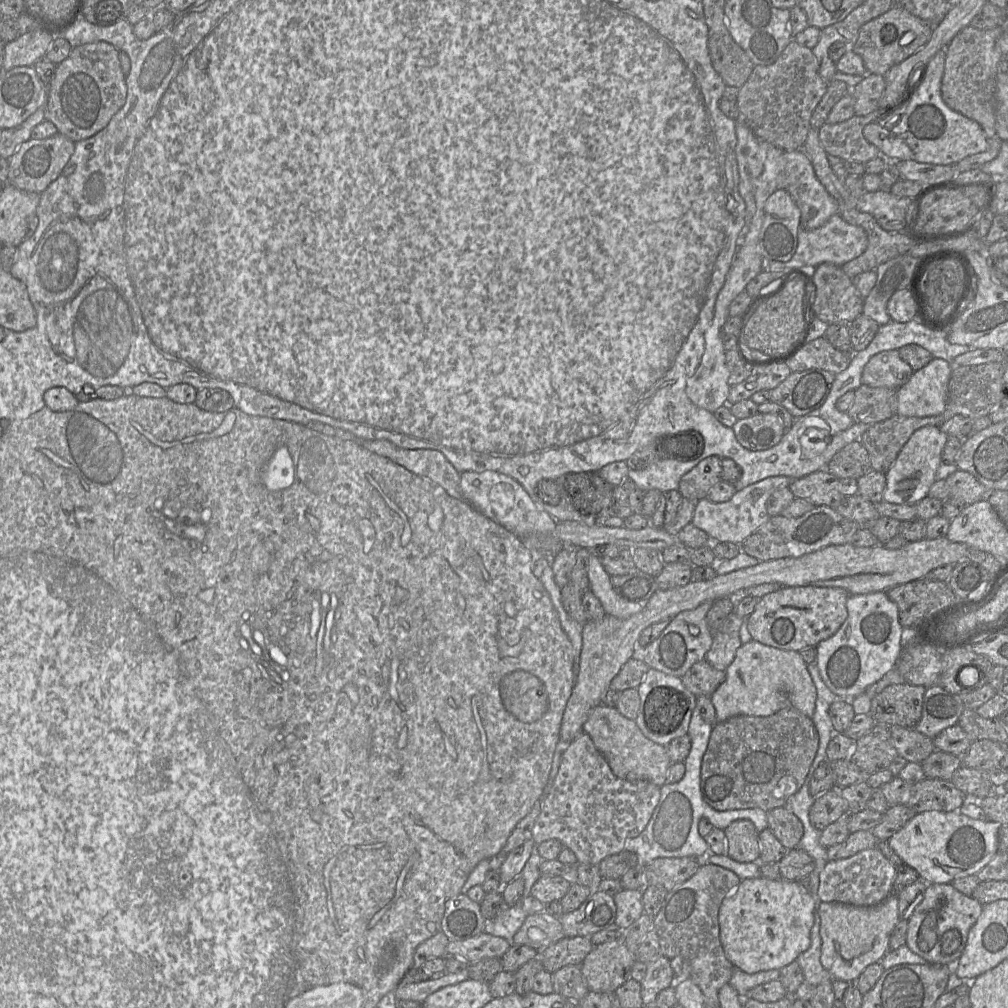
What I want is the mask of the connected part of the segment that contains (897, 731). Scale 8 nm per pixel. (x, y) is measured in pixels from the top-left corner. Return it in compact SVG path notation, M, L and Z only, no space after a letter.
M891 726L890 732L898 755L908 762L921 763L936 750L933 738L918 732L915 728Z

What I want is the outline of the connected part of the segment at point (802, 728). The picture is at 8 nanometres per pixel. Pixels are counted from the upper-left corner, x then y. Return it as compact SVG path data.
M794 707L783 708L770 716L734 716L713 725L707 749L703 755L700 772L700 790L703 800L717 811L762 809L765 812L784 807L789 798L803 785L819 748L819 734L812 718L807 717Z

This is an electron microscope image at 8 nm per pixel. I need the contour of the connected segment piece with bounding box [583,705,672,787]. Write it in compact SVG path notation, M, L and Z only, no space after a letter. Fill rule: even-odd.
M597 705L583 725L583 732L589 735L617 778L626 781L647 781L659 787L667 783L667 773L672 764L667 747L647 739L636 722L624 717L616 708Z

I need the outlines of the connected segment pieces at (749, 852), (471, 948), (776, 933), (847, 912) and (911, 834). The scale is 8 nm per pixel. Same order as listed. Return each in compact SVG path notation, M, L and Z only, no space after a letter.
M736 820L724 830L726 854L738 862L759 862L759 832L750 820Z
M484 931L467 940L450 941L444 957L459 958L468 964L485 958L501 959L511 945L512 943L505 938Z
M759 876L740 881L719 909L720 941L735 969L748 974L781 970L807 950L815 921L816 900L798 881Z
M890 894L875 906L854 906L842 902L821 902L820 918L822 966L834 980L857 980L864 969L880 962L890 951L890 936L900 920L898 895Z
M926 811L917 813L888 842L903 862L914 868L927 884L952 883L955 879L976 875L992 860L999 846L1000 827L997 822L972 819L960 811Z

